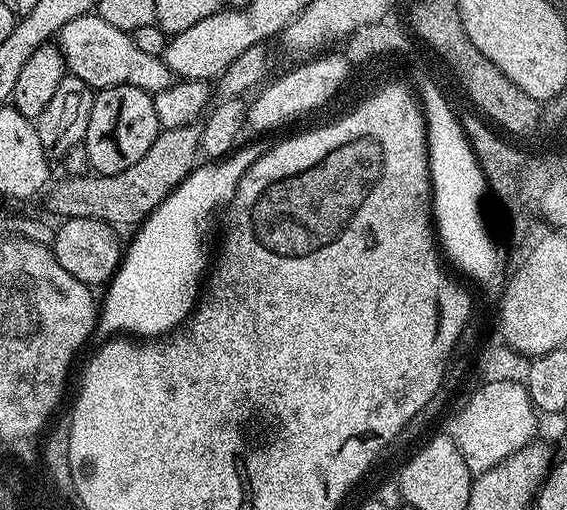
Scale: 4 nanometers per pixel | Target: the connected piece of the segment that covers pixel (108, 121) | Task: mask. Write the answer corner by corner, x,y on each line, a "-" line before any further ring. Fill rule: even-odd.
131,85
98,90
93,97
91,121
87,121
83,144
90,168
99,175
121,175
123,169
131,169
135,161
142,159
162,130
150,92

